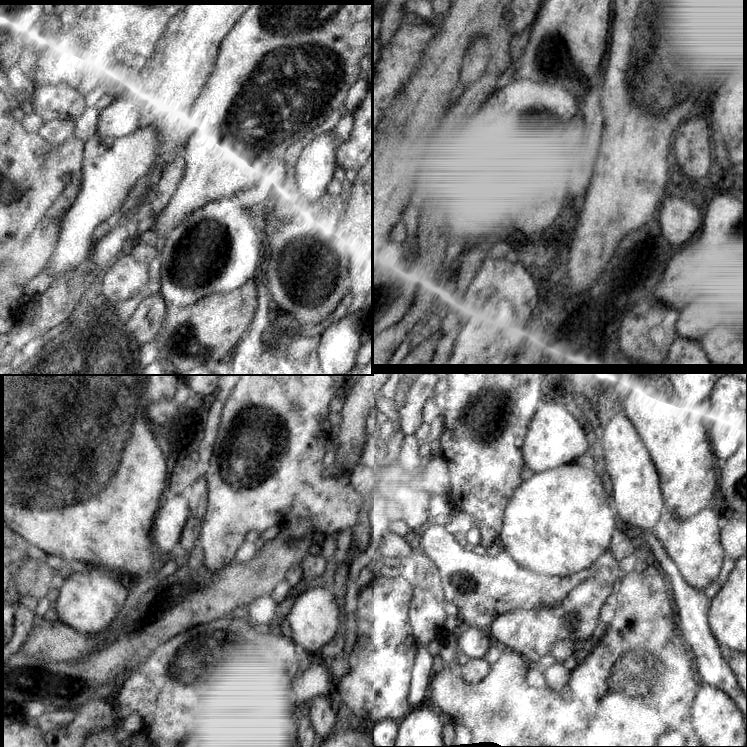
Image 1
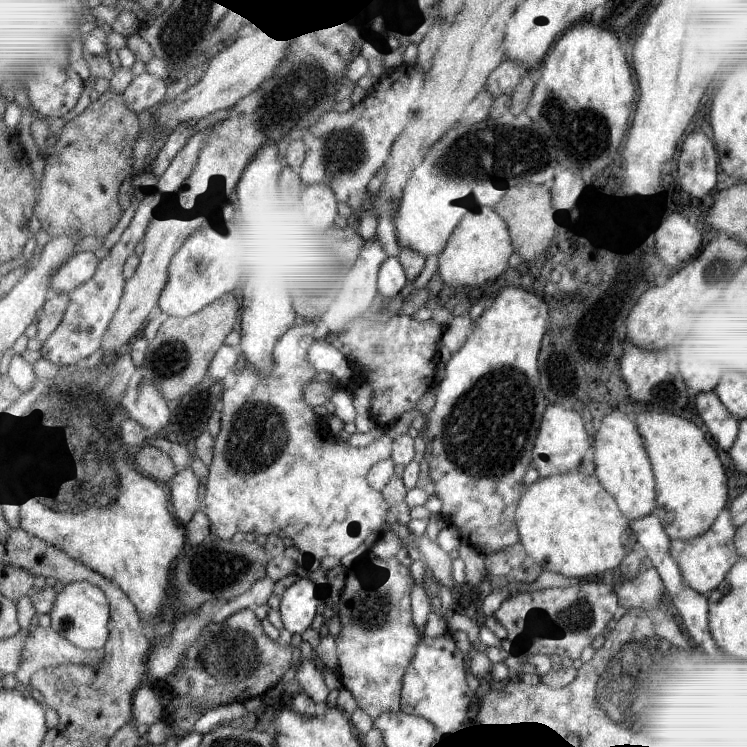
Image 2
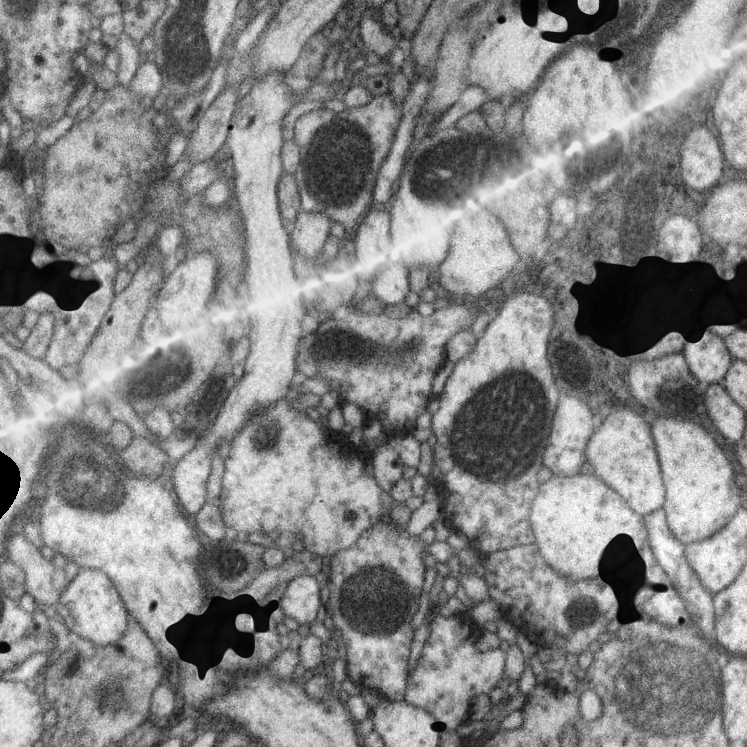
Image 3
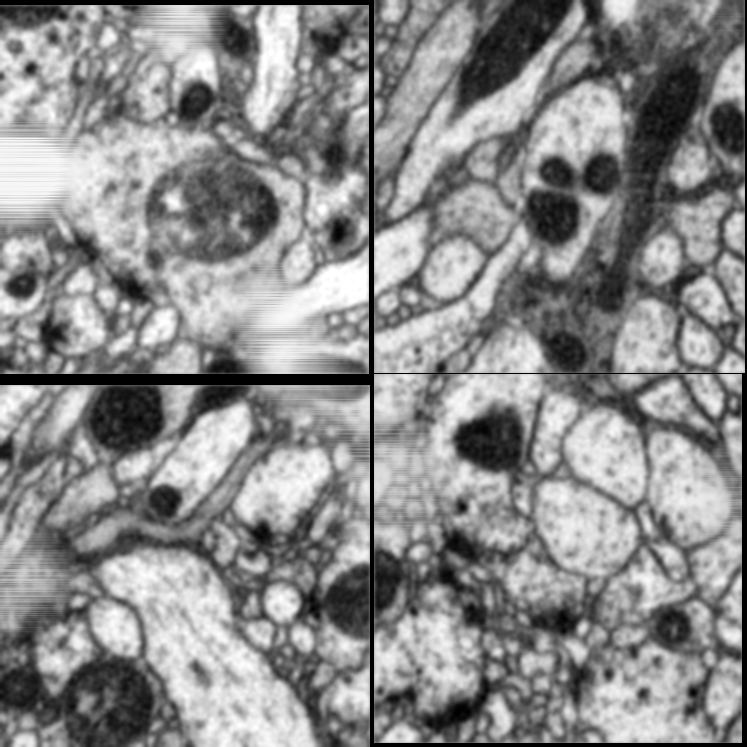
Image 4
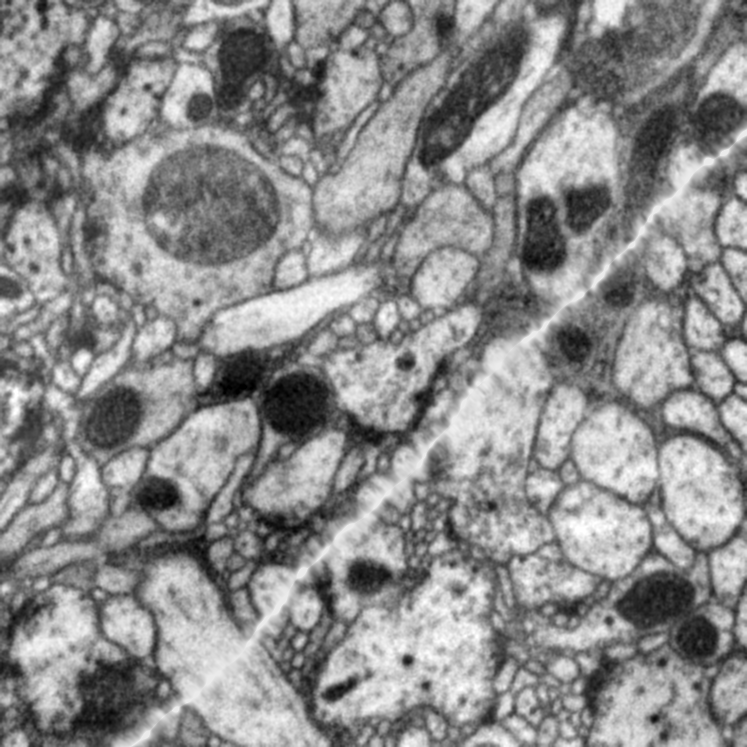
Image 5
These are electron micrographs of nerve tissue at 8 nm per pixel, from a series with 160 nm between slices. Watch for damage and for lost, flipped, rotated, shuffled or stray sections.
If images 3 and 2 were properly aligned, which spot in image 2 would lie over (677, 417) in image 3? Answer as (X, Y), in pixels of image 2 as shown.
(671, 420)

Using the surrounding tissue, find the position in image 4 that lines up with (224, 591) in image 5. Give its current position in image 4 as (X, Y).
(224, 598)

